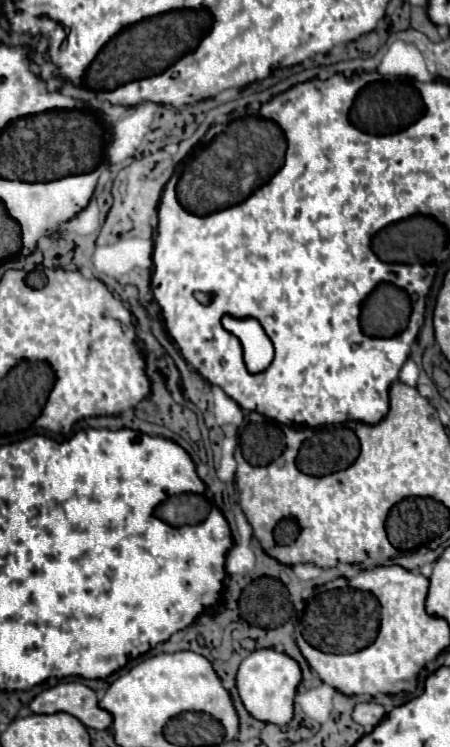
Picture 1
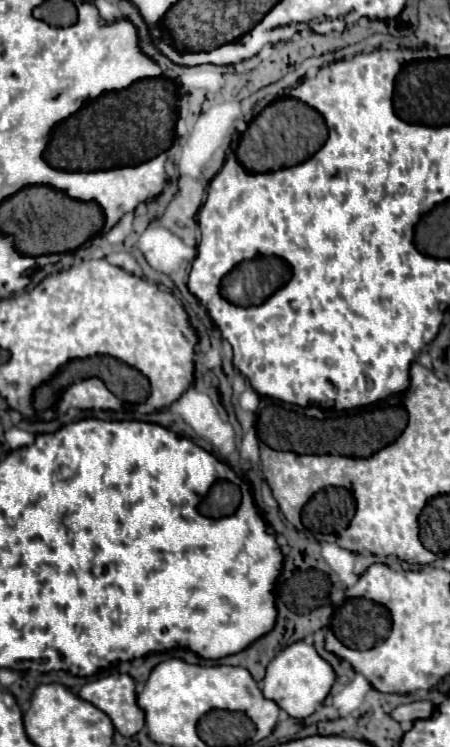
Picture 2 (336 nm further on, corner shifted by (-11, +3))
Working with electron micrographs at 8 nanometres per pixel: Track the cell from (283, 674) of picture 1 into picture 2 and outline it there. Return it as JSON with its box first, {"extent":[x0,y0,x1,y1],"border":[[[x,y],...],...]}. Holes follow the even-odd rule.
{"extent":[263,642,337,720],"border":[[[295,642],[269,662],[267,674],[263,680],[263,696],[277,702],[279,708],[285,710],[289,716],[301,720],[311,716],[315,708],[327,698],[335,678],[337,676],[333,666],[317,654],[315,646],[307,642]]]}

